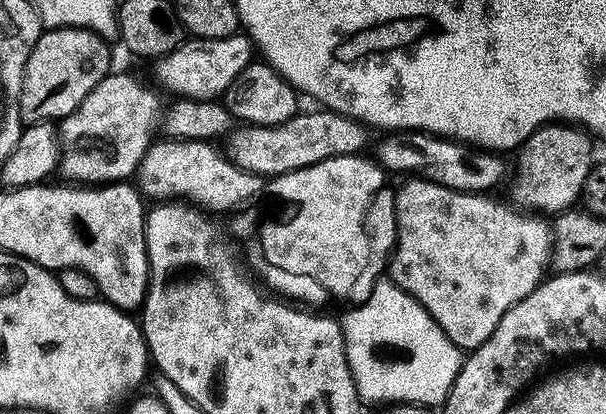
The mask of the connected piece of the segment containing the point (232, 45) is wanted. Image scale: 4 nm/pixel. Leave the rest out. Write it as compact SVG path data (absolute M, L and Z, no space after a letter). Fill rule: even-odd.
M239 34L232 38L220 38L219 40L195 40L187 39L171 56L165 56L163 60L153 65L155 76L170 90L171 97L184 100L201 100L203 102L218 102L225 97L228 86L248 70L248 66L255 63L256 49L253 40L245 34Z

